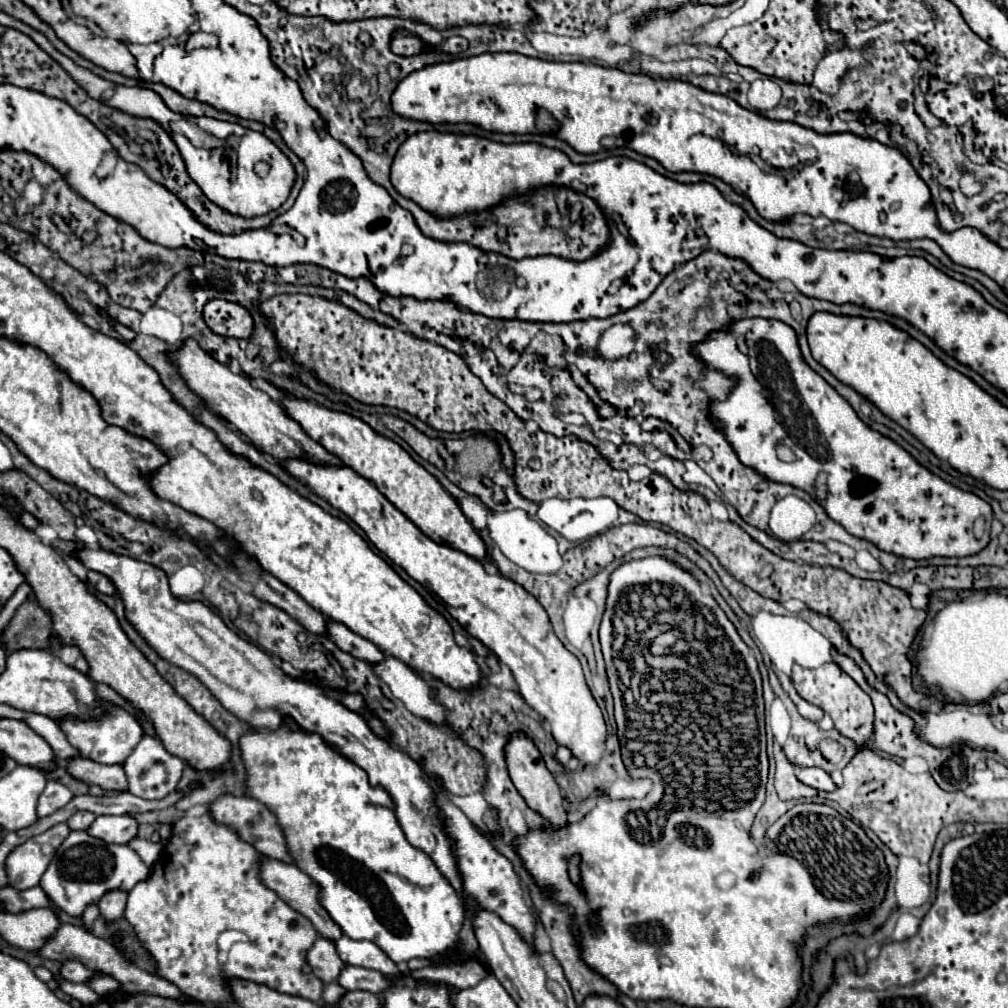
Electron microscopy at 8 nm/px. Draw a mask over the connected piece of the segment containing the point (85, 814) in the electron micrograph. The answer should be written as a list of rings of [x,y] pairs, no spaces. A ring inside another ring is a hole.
[[[77,811],[75,815],[71,815],[71,819],[67,821],[67,825],[75,831],[75,829],[89,829],[89,825],[97,819],[95,813],[89,811]]]

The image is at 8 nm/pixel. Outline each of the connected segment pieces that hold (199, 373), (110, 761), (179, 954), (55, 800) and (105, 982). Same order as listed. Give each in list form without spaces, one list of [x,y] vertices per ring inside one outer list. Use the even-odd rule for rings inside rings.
[[[187,339],[185,345],[171,355],[175,361],[179,373],[187,381],[189,389],[195,391],[201,399],[207,401],[207,405],[221,415],[225,421],[233,423],[243,437],[247,437],[253,445],[267,451],[269,455],[277,459],[303,459],[315,465],[343,465],[343,461],[335,455],[331,455],[327,449],[323,449],[317,441],[313,441],[297,421],[293,421],[285,409],[275,403],[267,393],[261,389],[251,387],[249,379],[233,373],[227,365],[217,363],[213,357],[209,357],[193,339]]]
[[[103,701],[103,707],[107,709],[107,717],[97,719],[97,721],[75,721],[75,719],[67,719],[67,721],[59,721],[59,727],[63,729],[63,733],[67,735],[69,743],[79,749],[79,753],[87,759],[93,759],[97,763],[105,763],[105,765],[115,765],[115,763],[123,763],[125,757],[133,751],[133,747],[139,743],[143,729],[141,725],[121,707]]]
[[[203,813],[201,817],[187,817],[183,815],[173,823],[173,837],[163,847],[159,859],[151,867],[151,875],[145,881],[139,881],[127,897],[125,919],[135,931],[139,943],[151,953],[155,961],[155,973],[165,977],[165,981],[177,985],[181,993],[197,999],[201,1003],[227,1003],[233,1001],[231,987],[219,979],[217,971],[217,937],[225,929],[249,929],[249,939],[259,947],[263,959],[255,961],[253,967],[241,967],[239,971],[225,971],[231,979],[245,979],[255,981],[259,985],[267,985],[279,993],[291,993],[297,997],[305,997],[311,1001],[321,1001],[323,995],[323,981],[317,979],[313,973],[303,973],[307,951],[311,949],[313,941],[317,939],[317,931],[313,929],[311,921],[289,909],[277,893],[265,889],[261,885],[261,877],[257,877],[257,849],[253,845],[241,841],[229,825],[221,825],[213,821],[211,813]]]
[[[47,781],[47,787],[41,793],[39,803],[37,803],[37,815],[47,817],[47,815],[55,813],[57,809],[65,807],[71,799],[73,799],[73,793],[65,785],[61,785],[57,781]]]
[[[95,975],[87,981],[87,985],[97,993],[97,995],[107,995],[107,993],[113,993],[120,990],[120,983],[113,979],[113,977],[101,977],[101,975]]]

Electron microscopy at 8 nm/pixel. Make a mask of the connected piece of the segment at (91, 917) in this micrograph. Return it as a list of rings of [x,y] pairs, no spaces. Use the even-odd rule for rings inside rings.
[[[96,904],[89,905],[82,915],[82,920],[84,927],[89,931],[92,932],[92,925],[97,917],[99,917],[100,912],[99,908]]]

